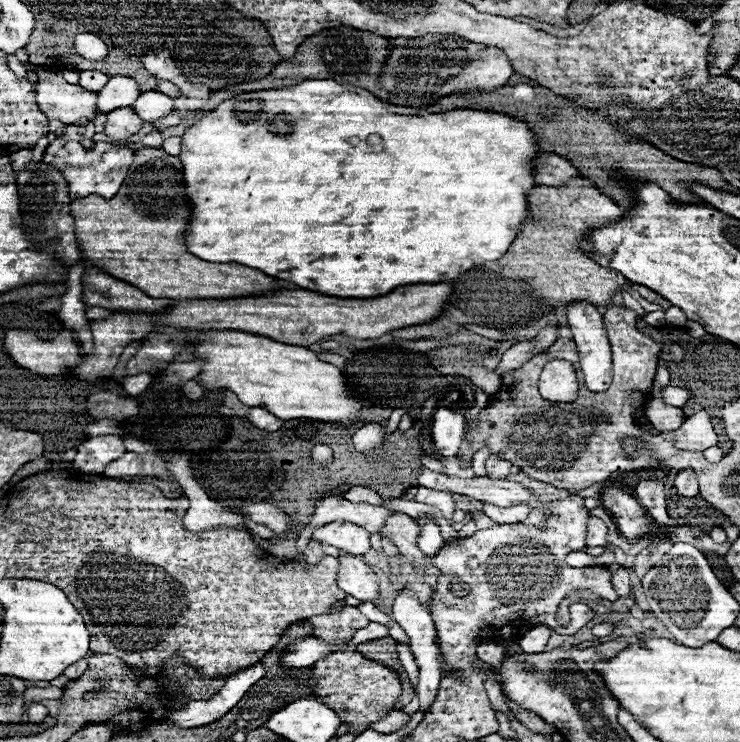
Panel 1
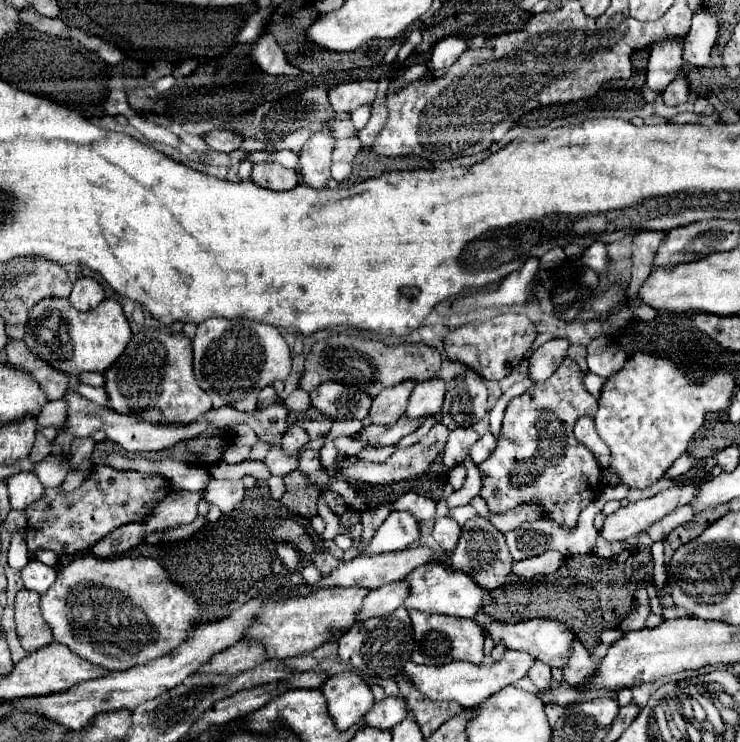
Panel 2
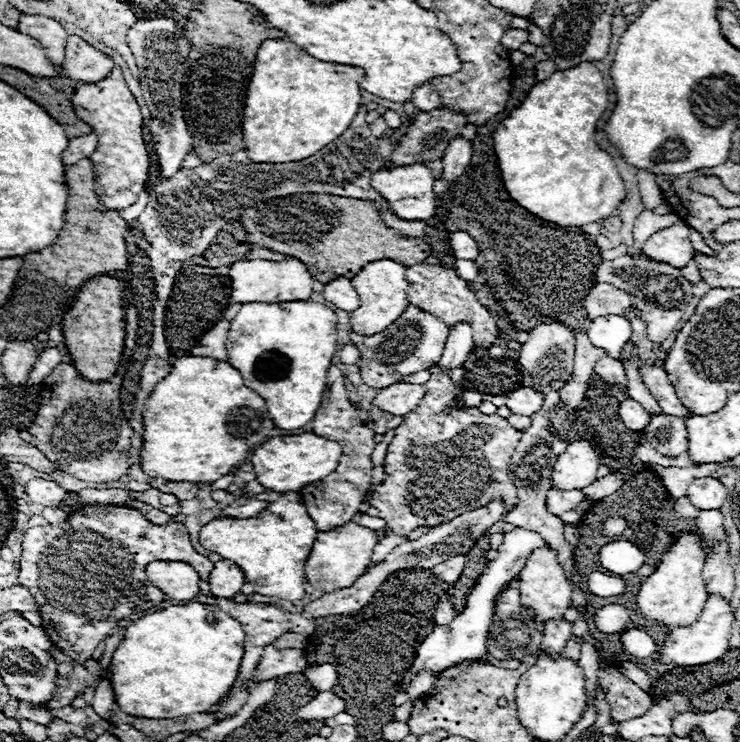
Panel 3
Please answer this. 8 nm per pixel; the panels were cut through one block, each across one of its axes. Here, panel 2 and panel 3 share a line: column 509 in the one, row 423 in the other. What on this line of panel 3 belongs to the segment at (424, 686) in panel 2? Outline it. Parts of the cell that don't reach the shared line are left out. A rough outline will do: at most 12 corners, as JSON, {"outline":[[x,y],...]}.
{"outline":[[678,416],[652,418],[648,442],[664,456],[688,450],[686,424]]}

